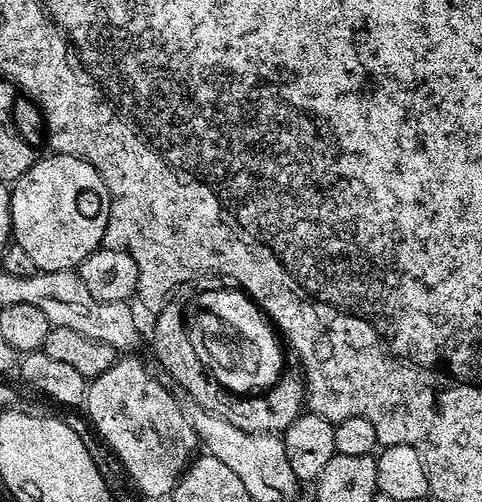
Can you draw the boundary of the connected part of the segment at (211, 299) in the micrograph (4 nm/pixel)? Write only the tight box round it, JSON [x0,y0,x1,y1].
[198,286,284,392]

